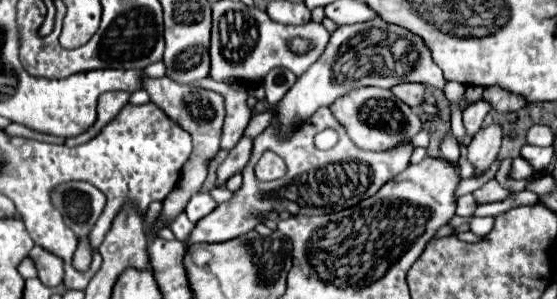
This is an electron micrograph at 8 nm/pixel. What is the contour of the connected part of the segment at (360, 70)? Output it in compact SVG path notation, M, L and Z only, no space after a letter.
M381 18L339 26L323 52L323 56L307 68L303 76L289 88L289 92L273 106L273 122L279 126L279 136L289 138L293 130L311 118L321 106L331 106L339 96L349 94L351 90L363 86L377 86L377 88L393 88L403 82L421 82L425 86L445 86L445 78L441 68L433 62L429 48L423 44L419 36L413 32L385 24Z

